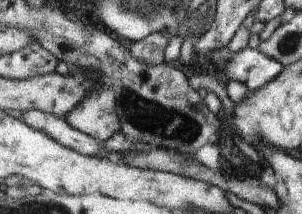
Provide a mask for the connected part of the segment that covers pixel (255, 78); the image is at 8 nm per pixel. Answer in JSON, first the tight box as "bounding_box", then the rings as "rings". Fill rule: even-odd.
{"bounding_box":[219,47,283,91],"rings":[[[245,47],[233,53],[231,61],[227,61],[219,71],[223,71],[227,81],[241,81],[253,91],[277,79],[283,69],[283,63],[275,61],[273,57],[265,57],[259,49]]]}

